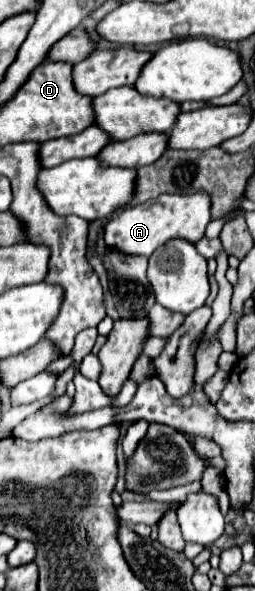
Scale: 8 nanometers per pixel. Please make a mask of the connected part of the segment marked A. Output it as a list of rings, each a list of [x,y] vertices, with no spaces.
[[[199,190],[195,194],[164,194],[161,198],[137,204],[125,212],[113,216],[103,230],[105,244],[127,254],[151,256],[169,238],[185,238],[193,244],[205,236],[205,228],[211,222],[211,198]]]

